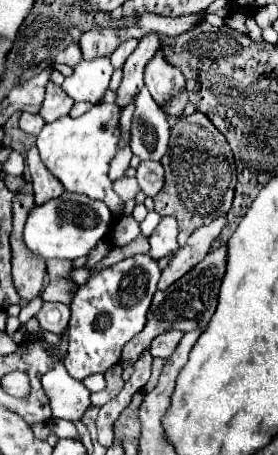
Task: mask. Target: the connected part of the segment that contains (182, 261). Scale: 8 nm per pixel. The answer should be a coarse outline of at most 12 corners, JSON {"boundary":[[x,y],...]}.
{"boundary":[[227,217],[195,229],[163,269],[157,287],[165,291],[211,251]]}

